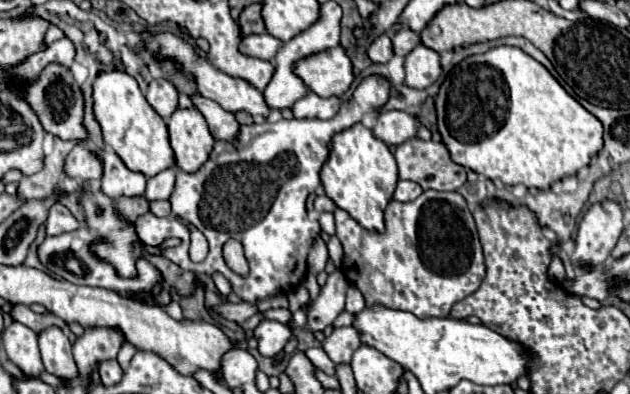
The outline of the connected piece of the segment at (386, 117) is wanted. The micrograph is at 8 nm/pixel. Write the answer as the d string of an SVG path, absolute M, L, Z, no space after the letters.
M383 111L373 127L373 135L387 145L401 145L403 141L415 137L417 119L403 111Z

